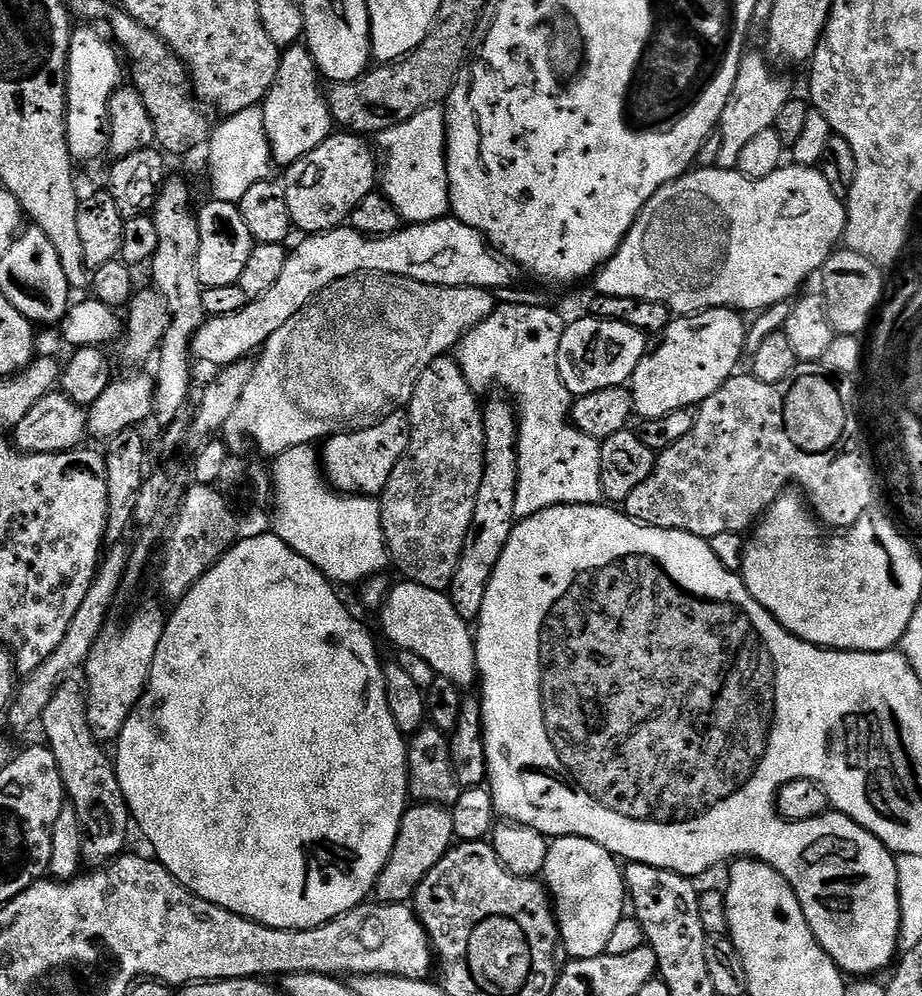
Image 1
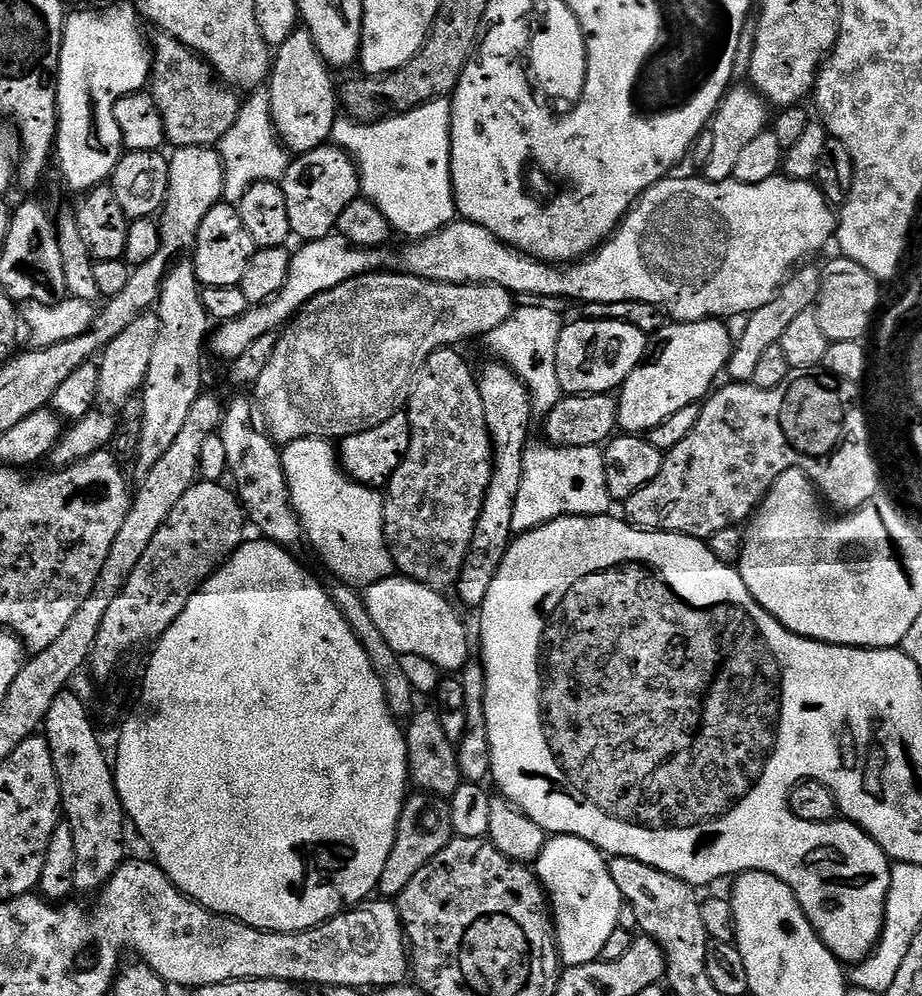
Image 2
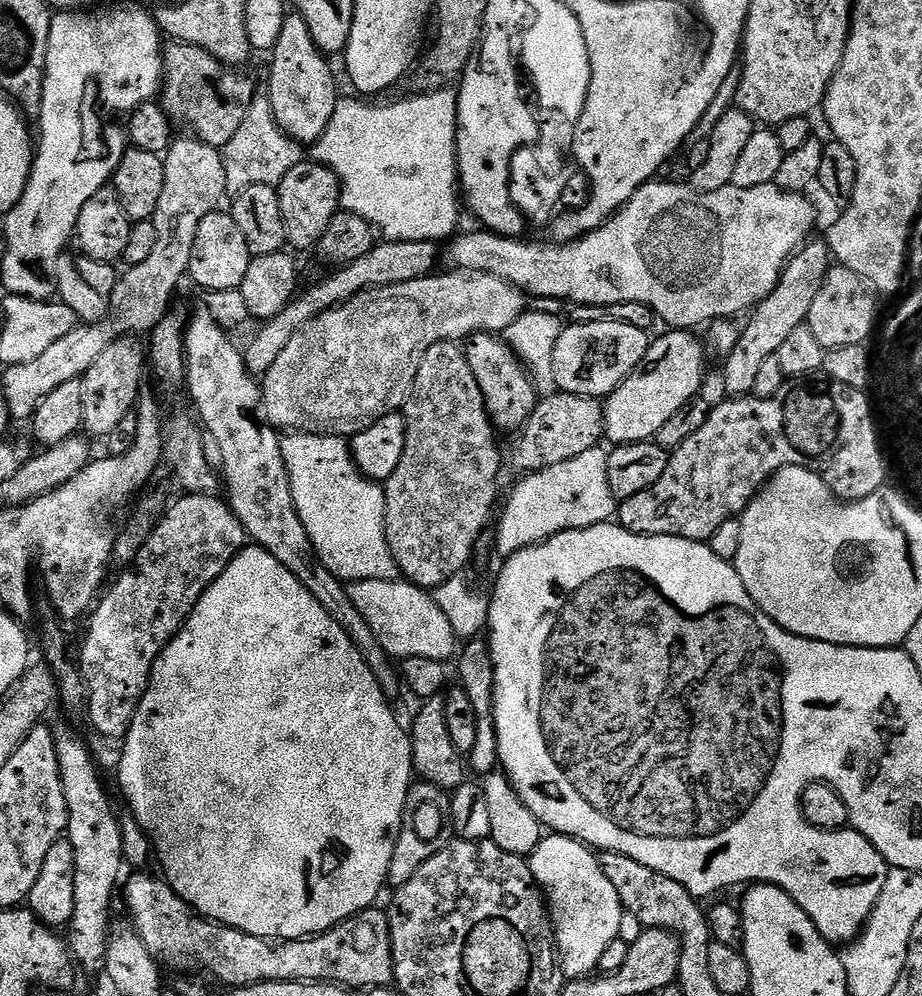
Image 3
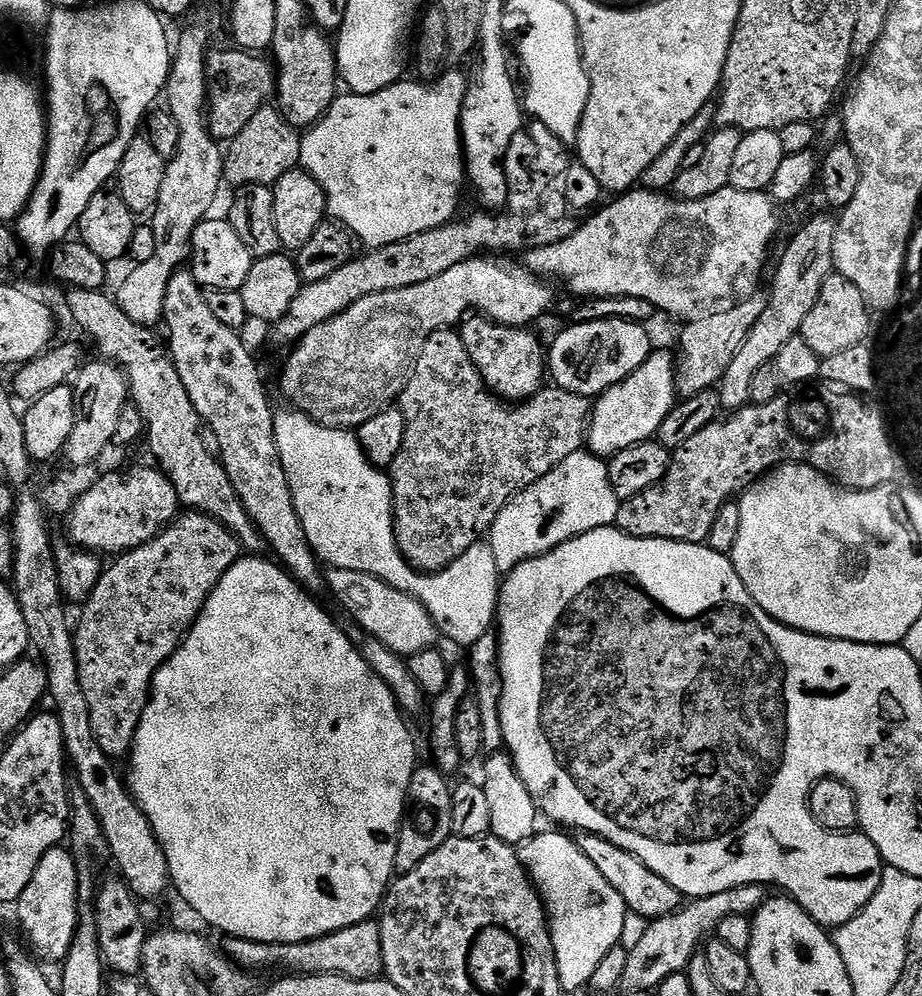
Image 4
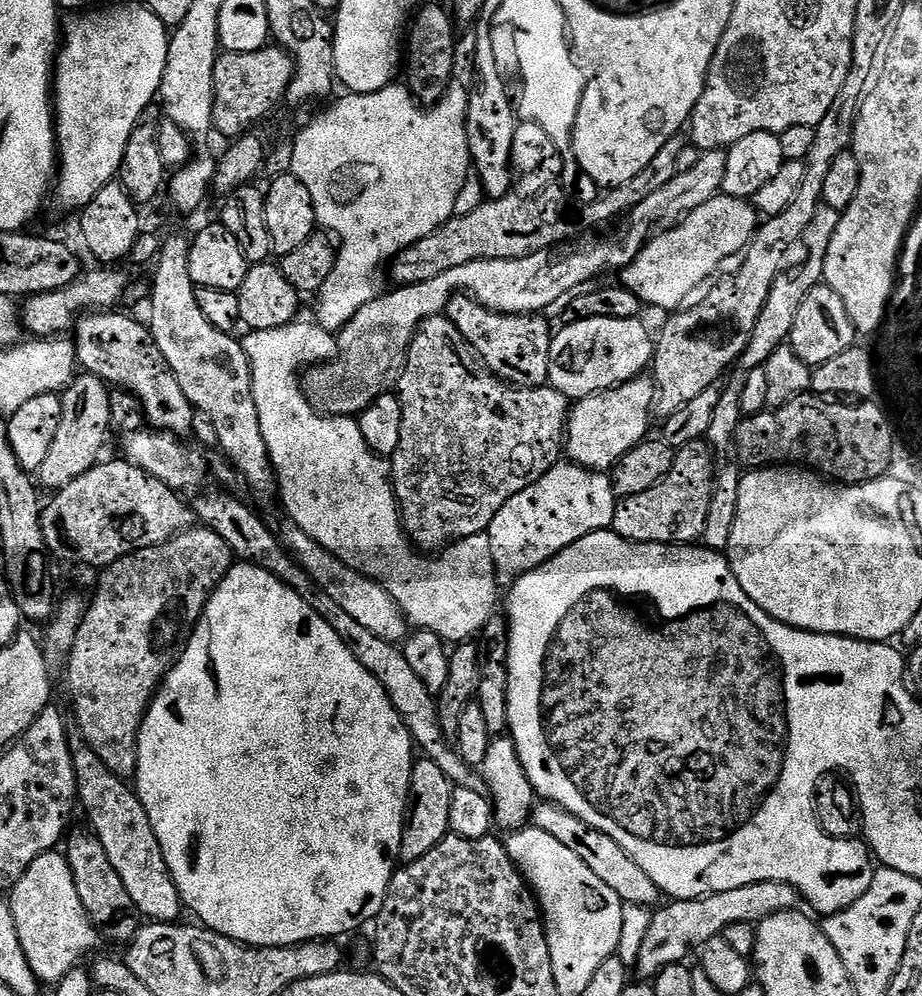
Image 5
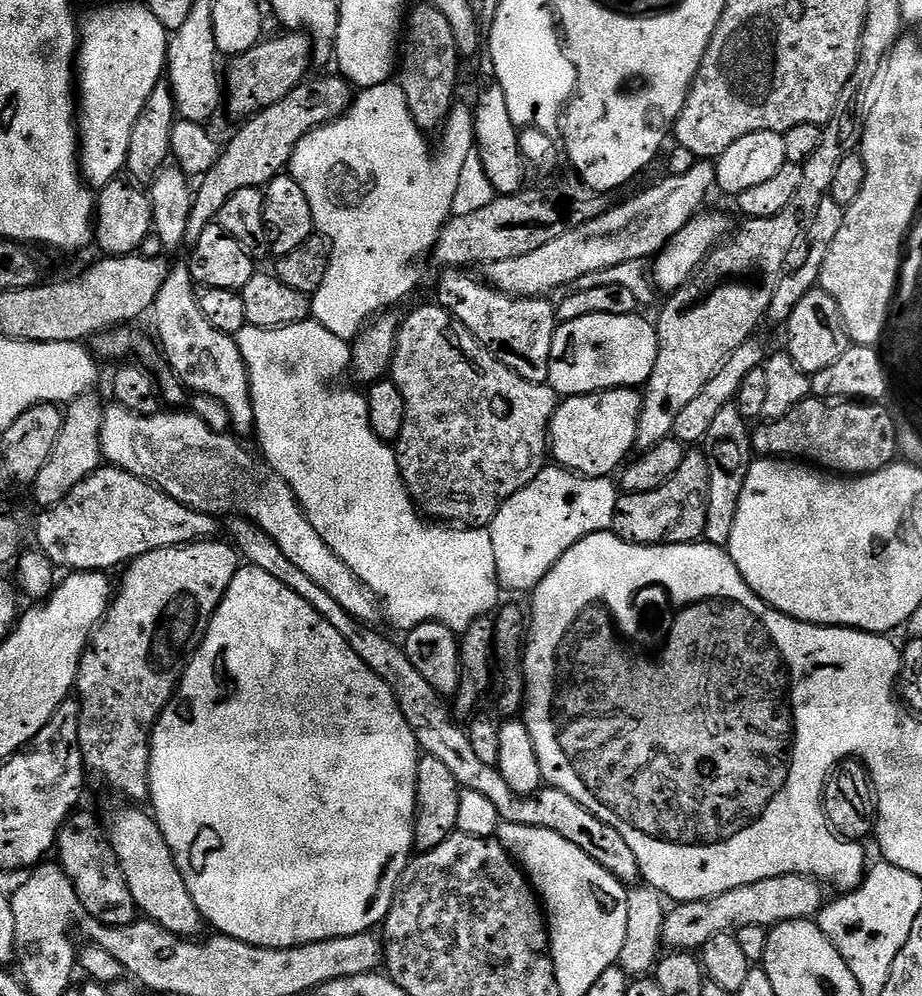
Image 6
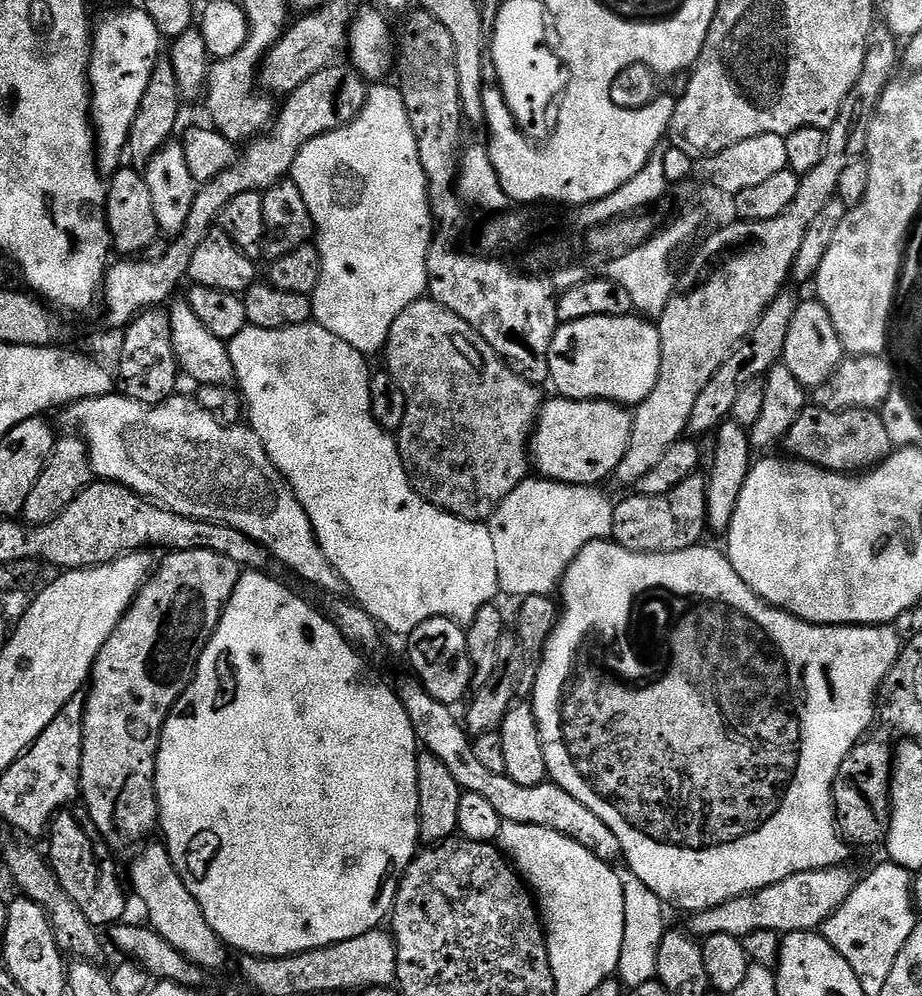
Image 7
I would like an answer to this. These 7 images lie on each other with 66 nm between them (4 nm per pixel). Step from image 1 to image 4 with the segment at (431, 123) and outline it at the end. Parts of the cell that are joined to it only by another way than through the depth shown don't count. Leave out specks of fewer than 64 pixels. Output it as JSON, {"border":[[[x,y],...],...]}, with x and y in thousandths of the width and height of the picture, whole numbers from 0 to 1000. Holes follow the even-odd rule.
{"border":[[[486,70],[465,84],[438,83],[431,82],[396,96],[366,95],[356,113],[326,136],[324,168],[349,187],[356,200],[355,216],[376,227],[399,251],[423,247],[436,239],[486,224],[496,216],[499,192],[505,189],[499,116],[510,80],[499,72]]]}

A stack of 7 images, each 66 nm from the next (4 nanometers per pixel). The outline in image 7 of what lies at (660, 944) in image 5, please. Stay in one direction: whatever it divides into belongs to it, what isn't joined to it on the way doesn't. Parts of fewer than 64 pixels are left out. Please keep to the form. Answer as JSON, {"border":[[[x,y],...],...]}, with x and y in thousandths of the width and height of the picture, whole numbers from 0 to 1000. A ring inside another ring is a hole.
{"border":[[[920,869],[857,878],[857,882],[848,882],[848,886],[839,886],[800,902],[792,902],[770,914],[749,917],[745,921],[744,932],[755,942],[774,938],[792,938],[805,942],[809,938],[818,938],[818,934],[839,934],[847,938],[883,936],[907,917],[918,902],[922,902],[930,883],[930,877],[924,877]]]}

